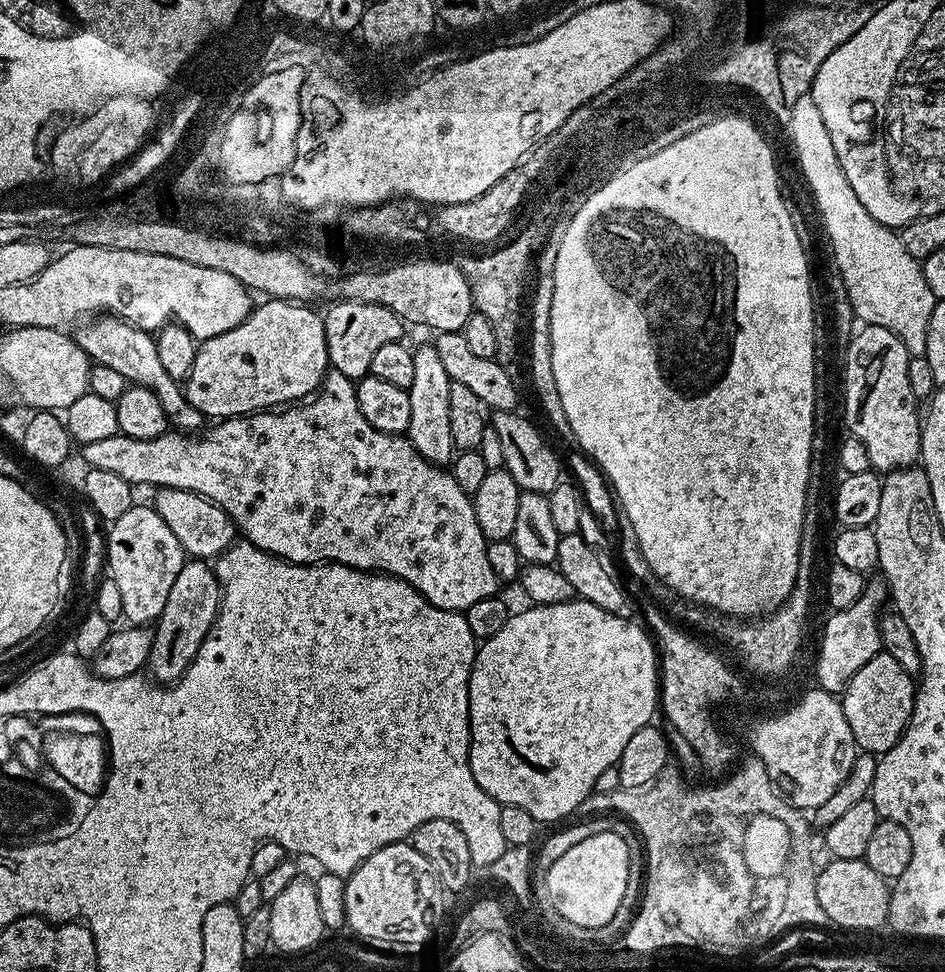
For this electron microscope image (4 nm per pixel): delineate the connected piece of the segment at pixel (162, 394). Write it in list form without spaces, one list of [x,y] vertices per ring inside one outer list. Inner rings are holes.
[[[104,314],[93,320],[96,320],[93,324],[88,324],[85,328],[74,332],[76,343],[88,355],[89,361],[116,370],[122,374],[122,378],[129,385],[149,388],[154,398],[158,398],[165,416],[168,417],[168,423],[173,429],[192,434],[205,427],[206,417],[198,410],[194,410],[194,406],[190,406],[190,402],[184,396],[183,387],[177,380],[166,374],[166,369],[158,358],[156,341],[149,333],[111,314]]]

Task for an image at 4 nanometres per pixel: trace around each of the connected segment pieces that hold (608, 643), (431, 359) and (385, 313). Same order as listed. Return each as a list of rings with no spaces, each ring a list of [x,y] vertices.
[[[573,598],[566,602],[558,602],[557,604],[538,604],[535,606],[528,606],[525,612],[509,615],[508,621],[502,626],[502,630],[498,630],[498,634],[494,634],[494,638],[483,641],[477,647],[476,661],[472,664],[472,673],[468,675],[468,728],[472,731],[472,738],[468,745],[468,757],[470,758],[470,770],[474,774],[474,782],[478,782],[478,786],[482,786],[482,790],[486,790],[486,794],[490,794],[497,800],[501,806],[509,804],[510,806],[522,806],[522,810],[527,810],[538,822],[544,820],[560,820],[556,822],[564,822],[569,819],[568,815],[571,814],[575,808],[579,809],[583,805],[587,796],[594,793],[594,782],[598,782],[598,777],[602,775],[607,768],[616,765],[622,758],[622,750],[626,746],[626,742],[630,742],[630,737],[642,730],[646,725],[653,723],[654,717],[658,712],[658,657],[656,654],[656,645],[649,633],[645,631],[639,623],[635,624],[635,619],[626,616],[615,616],[606,610],[602,610],[602,606],[594,606],[594,602],[589,600],[582,600]]]
[[[435,347],[416,348],[413,351],[414,382],[408,387],[410,398],[410,426],[407,430],[408,441],[418,450],[422,458],[437,466],[448,466],[452,463],[457,451],[454,436],[450,434],[450,386],[452,379],[446,374],[442,362],[438,359]]]
[[[341,299],[340,304],[323,313],[324,333],[329,365],[335,371],[346,374],[354,382],[369,375],[370,361],[386,342],[394,342],[403,337],[405,325],[399,316],[381,304],[367,304],[364,300]]]

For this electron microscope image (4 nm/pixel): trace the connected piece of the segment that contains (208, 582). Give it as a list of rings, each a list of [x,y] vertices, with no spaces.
[[[185,559],[182,570],[178,570],[178,578],[174,578],[174,586],[170,586],[170,595],[166,598],[166,606],[162,606],[160,619],[154,624],[152,649],[146,665],[153,681],[165,686],[171,685],[194,662],[220,611],[221,591],[213,565],[209,561]]]

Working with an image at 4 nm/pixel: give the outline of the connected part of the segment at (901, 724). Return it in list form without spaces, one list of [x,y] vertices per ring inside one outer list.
[[[881,651],[848,683],[842,693],[842,703],[846,722],[850,722],[850,730],[856,736],[857,749],[873,754],[883,754],[900,740],[908,719],[912,717],[912,703],[916,700],[914,680],[898,666],[890,654]]]

